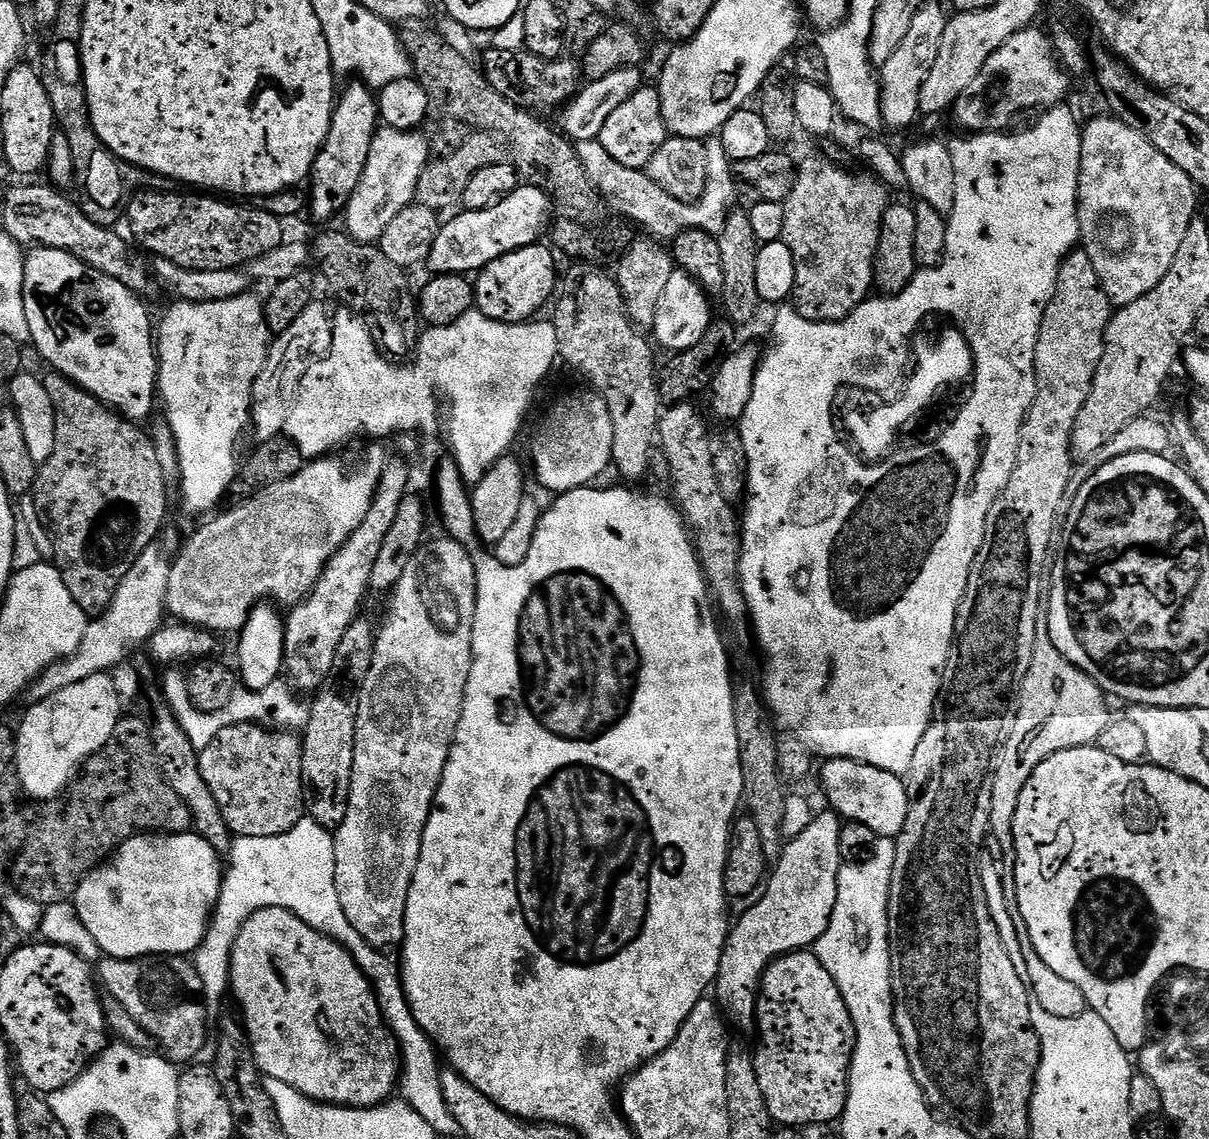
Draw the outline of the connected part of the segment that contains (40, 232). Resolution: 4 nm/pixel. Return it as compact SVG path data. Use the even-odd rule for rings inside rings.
M36 182L25 183L28 184L25 188L12 188L4 196L2 209L5 212L5 222L2 228L10 239L17 240L22 246L66 250L83 264L89 264L94 270L106 273L137 294L144 294L154 284L149 269L145 265L144 269L134 257L128 256L128 244L116 230L92 222L79 203L68 204L63 191L47 183L32 183Z

